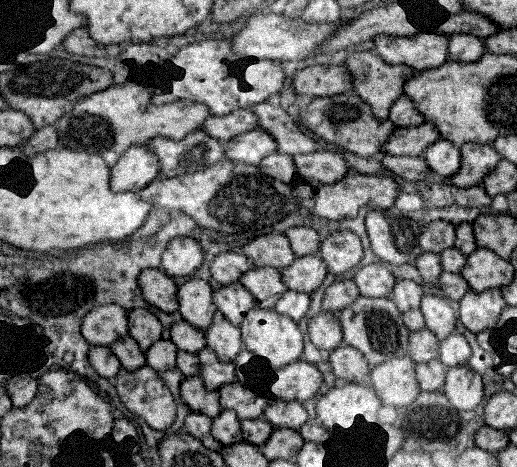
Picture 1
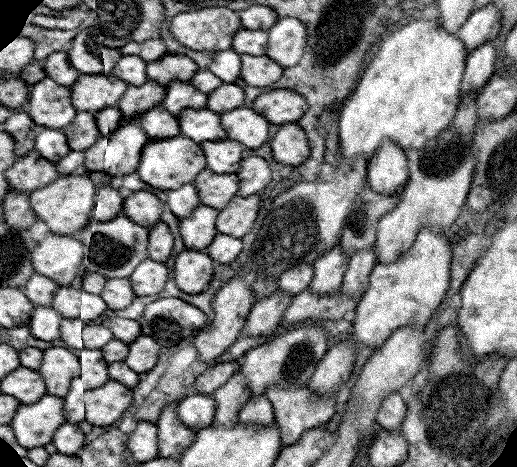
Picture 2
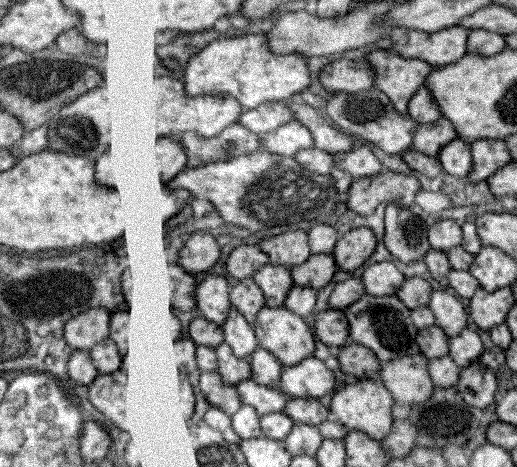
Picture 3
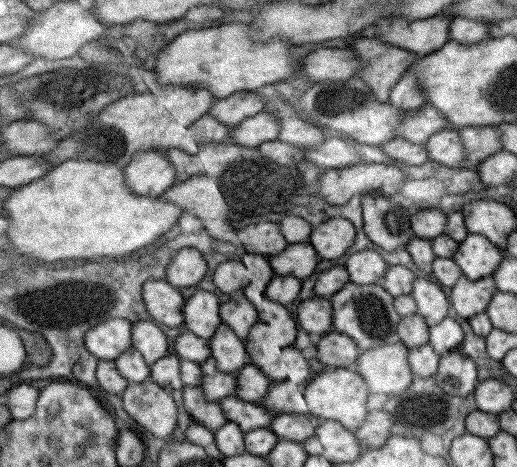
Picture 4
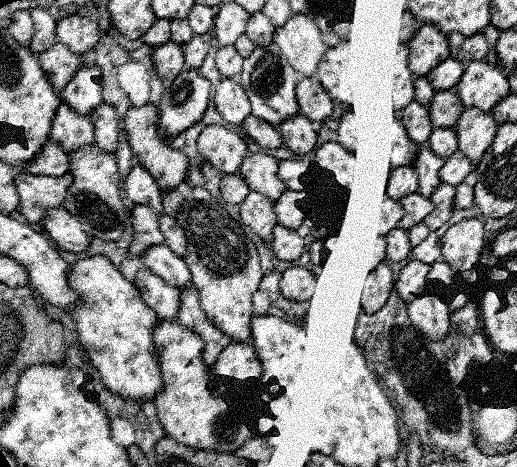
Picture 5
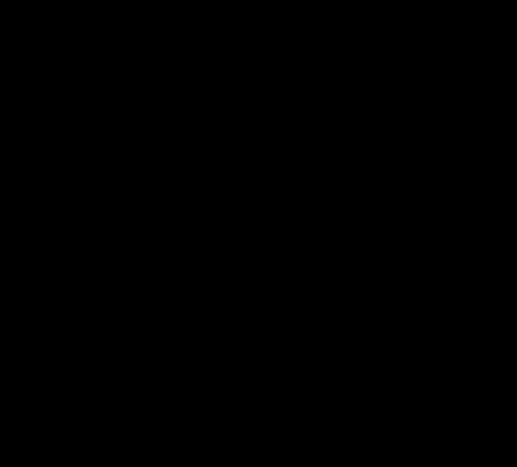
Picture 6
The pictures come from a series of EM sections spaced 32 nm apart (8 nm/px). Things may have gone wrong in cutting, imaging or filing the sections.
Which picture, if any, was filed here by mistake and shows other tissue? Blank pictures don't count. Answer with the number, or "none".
none

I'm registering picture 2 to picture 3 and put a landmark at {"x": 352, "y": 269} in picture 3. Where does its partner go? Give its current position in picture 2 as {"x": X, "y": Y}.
{"x": 176, "y": 259}

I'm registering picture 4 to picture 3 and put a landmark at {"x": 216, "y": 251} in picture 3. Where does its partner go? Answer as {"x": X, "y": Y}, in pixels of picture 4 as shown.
{"x": 204, "y": 267}

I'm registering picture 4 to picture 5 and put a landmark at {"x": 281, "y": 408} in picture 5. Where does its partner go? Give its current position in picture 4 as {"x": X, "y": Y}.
{"x": 93, "y": 186}

